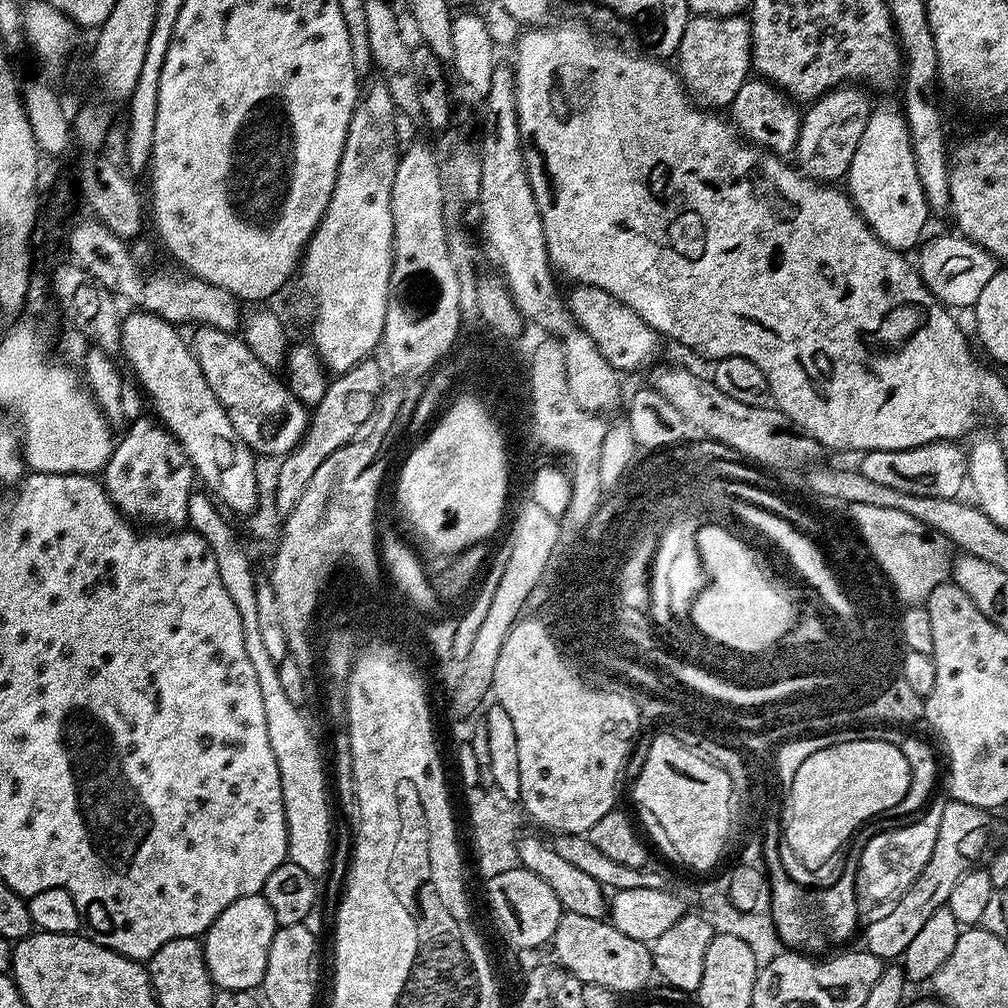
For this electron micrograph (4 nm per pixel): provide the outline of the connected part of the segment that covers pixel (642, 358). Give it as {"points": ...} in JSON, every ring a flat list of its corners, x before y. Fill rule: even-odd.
{"points":[[576,284,573,289,566,296,568,309,572,311,576,325,592,339,598,350,602,350,602,358,606,358,610,366,614,366,621,374,627,374,636,372,639,368,651,369,657,363,656,355,660,352,662,337,641,316,634,314,630,306,626,306,606,290,589,284]]}

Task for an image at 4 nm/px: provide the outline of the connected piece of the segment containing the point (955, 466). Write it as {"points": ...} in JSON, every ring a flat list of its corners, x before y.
{"points":[[936,440,932,444,923,444,917,448,903,448,902,450,874,450,863,453,859,457,858,470,866,478,878,482,881,486,891,486,902,494,918,494,926,498,950,498,957,499,960,491,965,491,968,479,968,454,959,443,950,440]]}

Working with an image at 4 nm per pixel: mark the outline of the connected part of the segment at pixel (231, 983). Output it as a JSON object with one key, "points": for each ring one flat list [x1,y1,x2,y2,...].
{"points":[[263,895,247,896,238,898,238,902,230,902,230,906,226,906,226,910,222,910,222,914,218,914,218,918,214,918,214,922,202,937,206,966,213,985,217,989,225,988,226,990,259,989,264,983,266,958,270,954,270,942,274,938,277,927,274,910,270,910]]}

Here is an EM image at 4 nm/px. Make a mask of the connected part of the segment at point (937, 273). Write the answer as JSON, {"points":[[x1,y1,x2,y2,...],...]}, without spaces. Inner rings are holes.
{"points":[[959,234,938,236,927,240,919,247,916,269,920,280,932,292,941,304,948,308,973,307,983,287,998,271,996,258,972,240,967,240]]}

